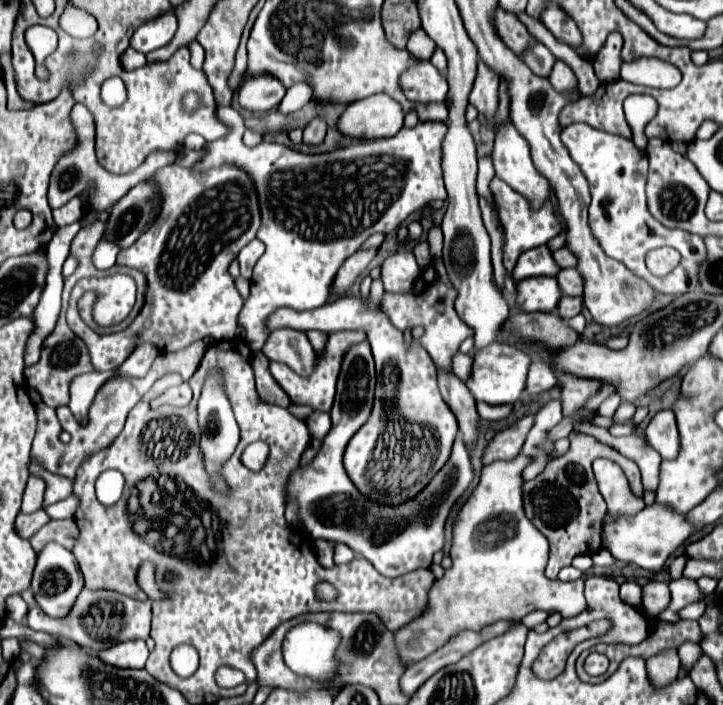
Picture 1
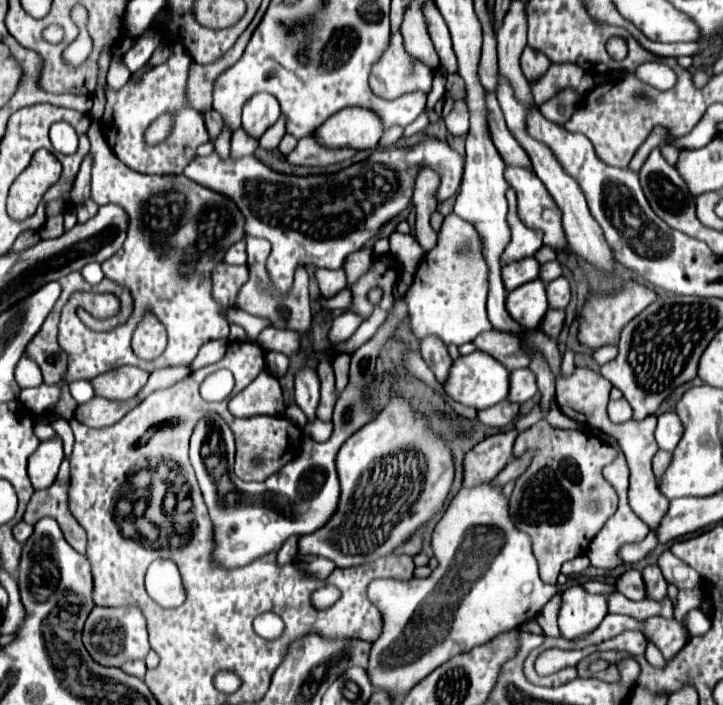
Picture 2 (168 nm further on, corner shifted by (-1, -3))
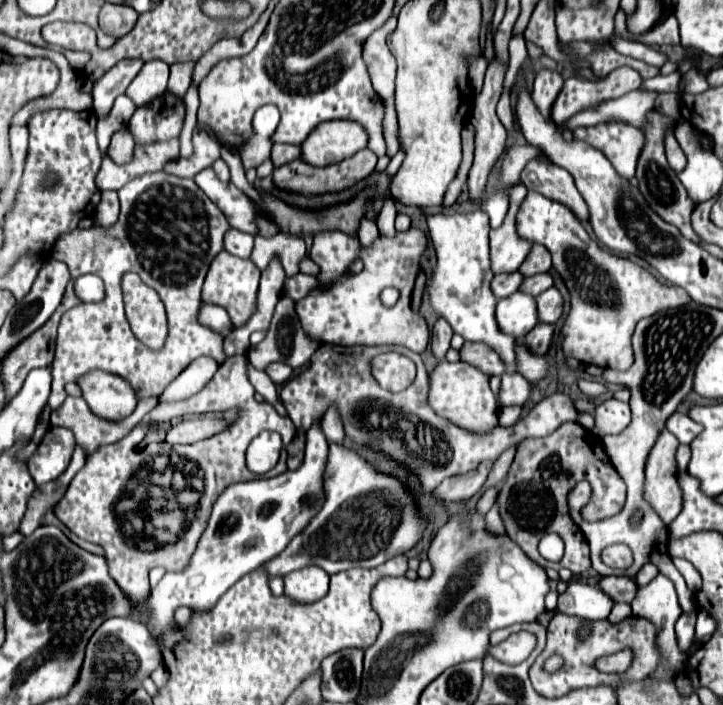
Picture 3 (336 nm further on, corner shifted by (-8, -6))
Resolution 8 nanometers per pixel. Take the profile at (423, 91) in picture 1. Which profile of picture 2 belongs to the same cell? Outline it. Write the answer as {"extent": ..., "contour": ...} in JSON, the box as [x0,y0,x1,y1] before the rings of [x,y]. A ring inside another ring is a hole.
{"extent":[370,31,434,99],"contour":[[[392,31],[390,47],[370,71],[370,89],[382,99],[396,99],[410,91],[430,93],[434,71],[414,61],[402,47],[400,31]]]}

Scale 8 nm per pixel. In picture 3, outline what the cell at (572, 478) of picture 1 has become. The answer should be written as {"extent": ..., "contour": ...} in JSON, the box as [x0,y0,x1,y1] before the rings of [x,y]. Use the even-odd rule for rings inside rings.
{"extent":[499,422,627,574],"contour":[[[567,422],[565,426],[559,426],[553,434],[545,438],[525,438],[519,442],[515,460],[509,468],[509,476],[501,484],[501,494],[499,494],[501,516],[505,522],[505,530],[509,530],[509,536],[533,560],[539,560],[537,544],[543,532],[557,532],[563,538],[565,542],[563,560],[547,562],[541,558],[539,566],[543,568],[553,568],[553,570],[569,568],[573,574],[581,574],[591,568],[589,544],[583,532],[573,522],[573,518],[569,516],[569,502],[567,502],[569,492],[583,480],[587,480],[593,488],[595,514],[597,510],[603,510],[603,516],[615,516],[623,508],[627,494],[625,482],[611,464],[601,444],[601,438],[585,430],[581,424]]]}

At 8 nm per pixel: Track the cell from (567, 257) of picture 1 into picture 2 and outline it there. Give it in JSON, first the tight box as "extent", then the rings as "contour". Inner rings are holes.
{"extent":[538,261,562,283],"contour":[[[550,261],[550,263],[540,265],[538,279],[540,279],[542,283],[550,283],[550,281],[554,281],[554,279],[560,277],[560,275],[562,275],[562,267],[560,267],[558,261]]]}

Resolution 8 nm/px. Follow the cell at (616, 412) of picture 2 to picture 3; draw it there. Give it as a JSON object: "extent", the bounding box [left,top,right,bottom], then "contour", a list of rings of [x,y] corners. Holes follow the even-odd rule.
{"extent":[595,398,631,434],"contour":[[[609,398],[597,406],[595,414],[595,434],[617,434],[623,432],[625,426],[631,422],[631,408],[625,402]]]}

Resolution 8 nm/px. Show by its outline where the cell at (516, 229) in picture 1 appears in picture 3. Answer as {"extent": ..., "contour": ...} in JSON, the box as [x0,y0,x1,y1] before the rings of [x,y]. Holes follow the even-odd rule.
{"extent":[489,184,533,274],"contour":[[[517,184],[513,188],[513,194],[509,194],[509,198],[511,198],[509,214],[507,214],[503,226],[497,230],[491,230],[489,246],[491,246],[491,264],[493,264],[495,274],[519,270],[519,266],[525,262],[525,258],[529,256],[529,252],[533,248],[533,242],[521,238],[515,228],[515,214],[519,210],[525,194],[527,194],[525,186]]]}

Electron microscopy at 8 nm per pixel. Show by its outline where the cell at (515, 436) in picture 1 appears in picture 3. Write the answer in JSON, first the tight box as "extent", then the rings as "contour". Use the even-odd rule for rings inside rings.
{"extent":[435,462,495,502],"contour":[[[481,462],[479,468],[475,468],[475,470],[467,472],[467,474],[445,478],[437,486],[435,494],[445,502],[463,502],[463,500],[473,498],[483,488],[483,484],[487,482],[493,464],[495,462]]]}

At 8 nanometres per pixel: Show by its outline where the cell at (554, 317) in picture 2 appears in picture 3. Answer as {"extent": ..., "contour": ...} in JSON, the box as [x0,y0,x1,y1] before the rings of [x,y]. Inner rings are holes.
{"extent":[521,322,555,352],"contour":[[[541,322],[521,342],[529,342],[529,346],[533,346],[533,350],[537,350],[537,352],[547,352],[551,346],[551,340],[553,340],[553,330],[555,330],[553,324]]]}

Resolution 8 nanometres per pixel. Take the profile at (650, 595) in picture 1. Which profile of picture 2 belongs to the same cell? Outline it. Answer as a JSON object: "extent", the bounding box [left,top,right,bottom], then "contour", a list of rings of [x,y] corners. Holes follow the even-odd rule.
{"extent":[616,569,646,601],"contour":[[[636,569],[624,571],[624,573],[616,579],[616,591],[622,593],[624,597],[628,597],[630,601],[640,601],[640,599],[644,599],[646,591],[644,591],[644,581],[642,581],[642,577],[640,577],[640,571],[636,571]]]}

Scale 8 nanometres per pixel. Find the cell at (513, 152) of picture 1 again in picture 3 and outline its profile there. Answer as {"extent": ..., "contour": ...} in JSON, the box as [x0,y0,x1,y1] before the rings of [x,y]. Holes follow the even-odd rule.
{"extent":[517,190,691,370],"contour":[[[535,190],[527,192],[519,214],[517,232],[521,238],[543,244],[553,256],[553,268],[571,292],[571,312],[561,328],[565,334],[563,354],[585,364],[627,370],[633,364],[631,334],[641,318],[659,310],[681,306],[691,298],[677,286],[665,286],[645,268],[627,258],[601,250],[583,228],[581,220],[561,202],[553,202]]]}

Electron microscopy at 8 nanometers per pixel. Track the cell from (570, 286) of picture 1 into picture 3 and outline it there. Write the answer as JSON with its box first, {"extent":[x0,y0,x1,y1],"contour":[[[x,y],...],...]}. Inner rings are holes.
{"extent":[537,288,563,324],"contour":[[[549,288],[537,296],[537,312],[539,322],[555,324],[563,314],[563,296],[557,288]]]}

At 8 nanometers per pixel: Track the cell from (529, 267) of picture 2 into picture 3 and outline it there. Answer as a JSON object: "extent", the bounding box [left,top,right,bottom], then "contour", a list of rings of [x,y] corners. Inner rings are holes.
{"extent":[493,272,525,298],"contour":[[[521,272],[497,274],[493,278],[493,294],[497,294],[497,298],[507,298],[507,296],[511,296],[511,294],[515,294],[519,290],[523,280],[525,280],[525,276]]]}

